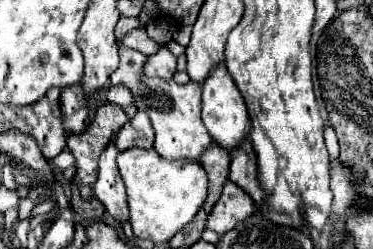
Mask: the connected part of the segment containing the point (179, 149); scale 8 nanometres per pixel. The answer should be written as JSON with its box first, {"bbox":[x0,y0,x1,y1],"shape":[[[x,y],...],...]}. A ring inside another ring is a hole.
{"bbox":[111,50,211,160],"shape":[[[119,50],[119,66],[111,74],[111,84],[127,84],[135,92],[135,104],[145,110],[155,128],[155,150],[167,160],[199,160],[199,156],[211,146],[211,136],[201,120],[201,86],[195,82],[179,86],[177,82],[165,82],[159,78],[145,78],[141,74],[145,54],[137,50]]]}

